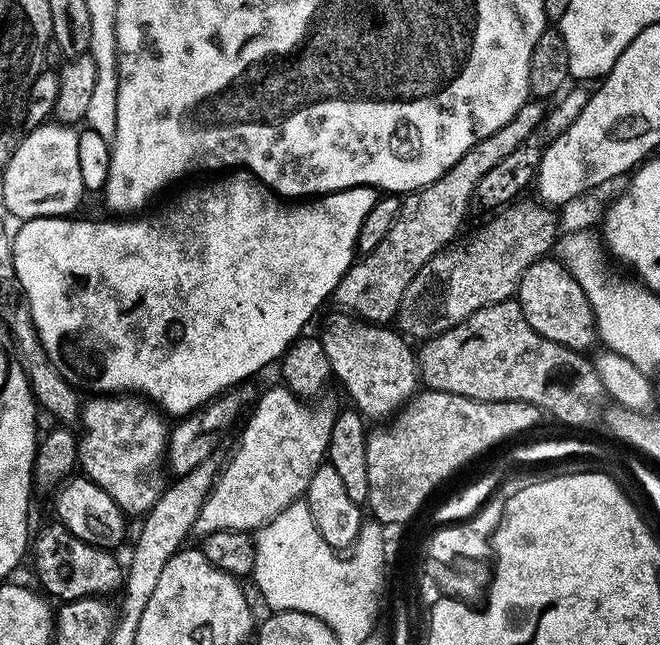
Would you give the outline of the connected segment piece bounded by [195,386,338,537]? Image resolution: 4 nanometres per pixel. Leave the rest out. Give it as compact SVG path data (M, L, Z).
M283 386L268 388L265 392L263 389L247 413L248 421L247 416L243 421L244 429L240 432L240 441L237 442L232 457L221 467L212 493L208 495L198 514L195 531L200 532L201 537L214 534L218 530L251 533L272 521L282 510L286 510L286 506L301 499L310 486L310 478L314 478L314 470L325 463L330 430L334 430L337 411L337 405L332 405L328 398L309 402L295 396L289 388Z

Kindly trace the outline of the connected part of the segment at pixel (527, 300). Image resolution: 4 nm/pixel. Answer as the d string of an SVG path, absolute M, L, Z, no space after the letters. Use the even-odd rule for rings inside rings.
M543 258L533 262L521 275L520 285L517 287L515 299L520 302L520 309L530 322L530 326L542 338L550 342L558 342L558 346L573 348L575 352L587 353L588 347L597 343L596 319L594 310L574 274L566 270L566 266L559 258Z

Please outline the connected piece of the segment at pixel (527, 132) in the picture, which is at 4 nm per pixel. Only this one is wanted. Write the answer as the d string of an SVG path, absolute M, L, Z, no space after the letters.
M522 110L506 122L506 126L498 126L494 134L474 142L442 178L430 182L424 188L409 192L400 201L398 218L394 218L394 226L390 226L386 238L366 254L357 259L346 270L344 277L338 282L334 293L337 309L351 314L367 323L387 325L395 321L396 311L400 308L402 294L406 294L406 286L414 282L414 274L422 270L439 252L457 239L460 227L464 224L464 215L472 204L474 186L482 182L482 178L498 166L512 151L518 150L533 135L528 125L527 111Z

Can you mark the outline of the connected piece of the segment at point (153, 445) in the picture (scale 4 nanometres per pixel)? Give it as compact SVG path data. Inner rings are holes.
M96 394L83 401L78 428L84 431L79 433L76 445L79 471L102 486L102 490L106 490L129 517L140 518L147 514L162 491L162 484L155 480L151 468L159 460L161 463L168 451L170 424L160 409L139 394Z

